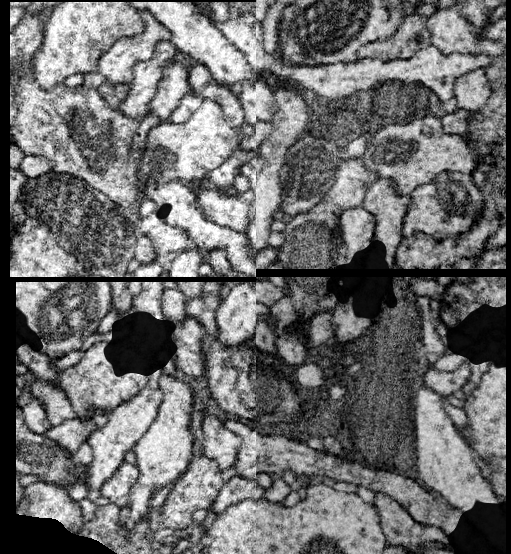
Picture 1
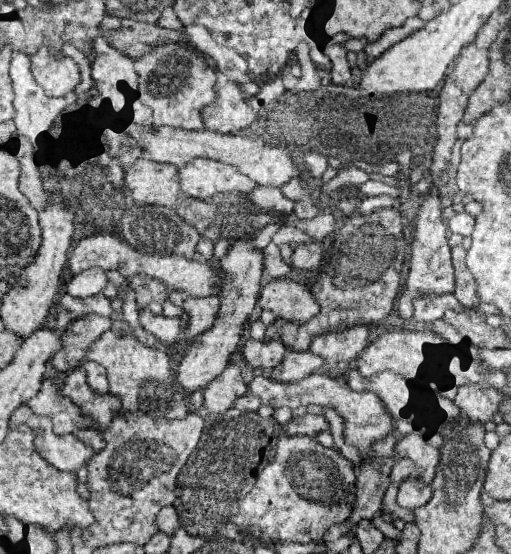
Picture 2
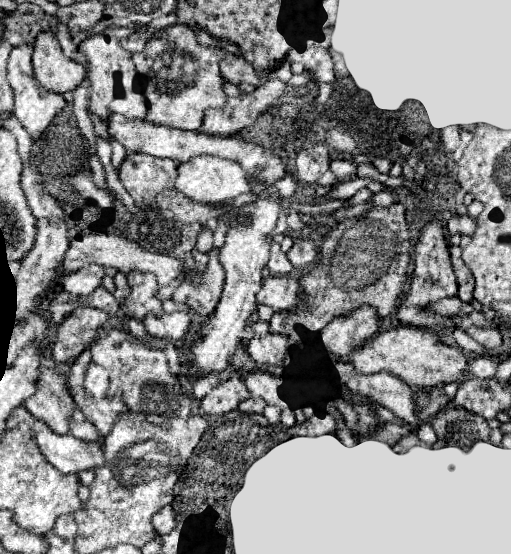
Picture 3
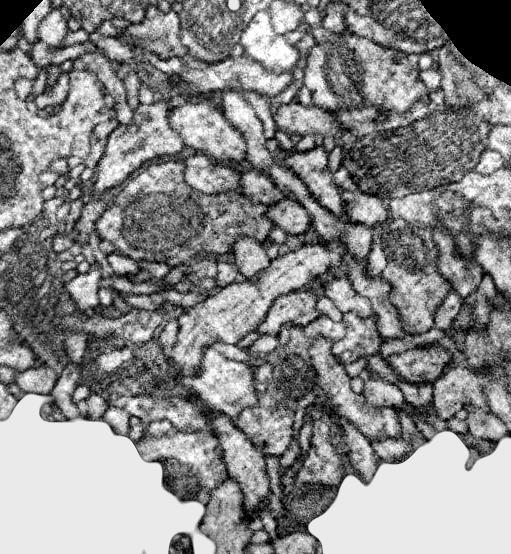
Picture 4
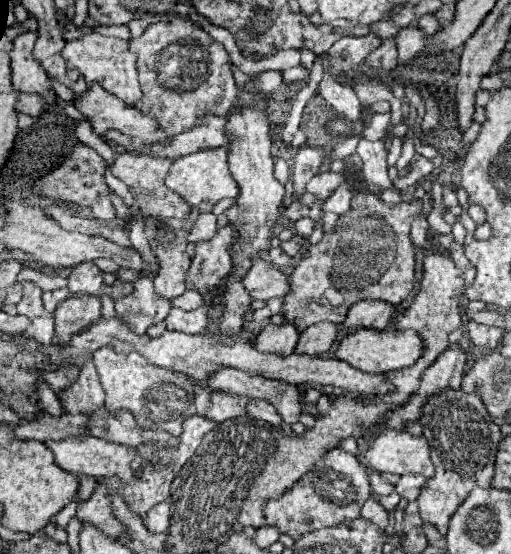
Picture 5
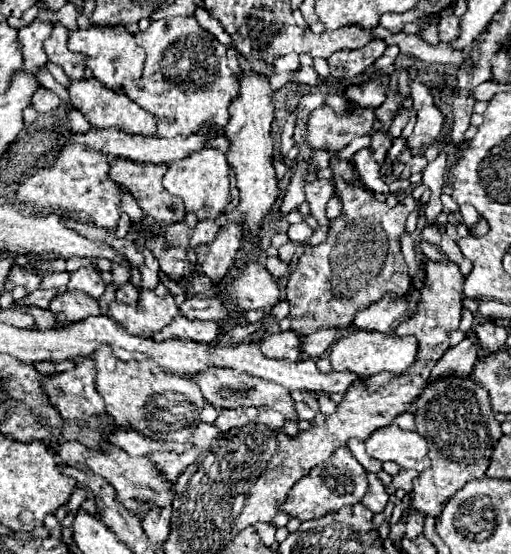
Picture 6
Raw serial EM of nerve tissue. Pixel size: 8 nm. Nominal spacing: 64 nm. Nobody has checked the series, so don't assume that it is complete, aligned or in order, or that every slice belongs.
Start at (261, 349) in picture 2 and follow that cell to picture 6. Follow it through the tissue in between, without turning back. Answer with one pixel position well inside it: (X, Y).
(286, 346)

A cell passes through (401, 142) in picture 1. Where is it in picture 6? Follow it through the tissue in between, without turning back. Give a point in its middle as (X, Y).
(111, 51)

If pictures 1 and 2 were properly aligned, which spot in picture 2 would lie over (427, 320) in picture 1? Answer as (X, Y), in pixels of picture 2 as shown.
(278, 96)

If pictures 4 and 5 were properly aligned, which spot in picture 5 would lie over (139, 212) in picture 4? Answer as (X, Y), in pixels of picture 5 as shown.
(385, 246)

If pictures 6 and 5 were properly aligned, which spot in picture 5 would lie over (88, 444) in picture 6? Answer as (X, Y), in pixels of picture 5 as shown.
(90, 444)

